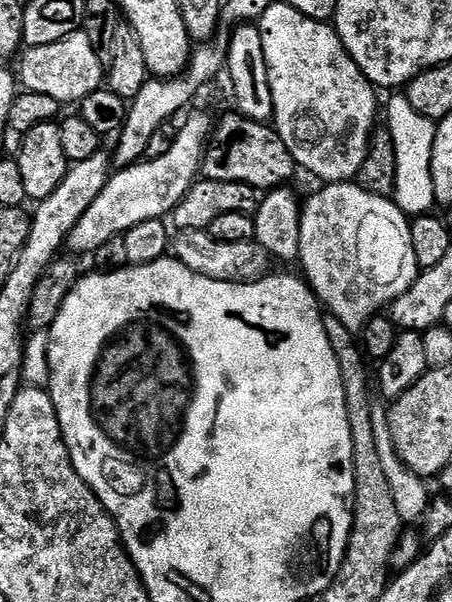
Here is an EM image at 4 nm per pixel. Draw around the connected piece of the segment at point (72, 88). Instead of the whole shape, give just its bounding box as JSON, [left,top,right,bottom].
[18,30,105,102]

